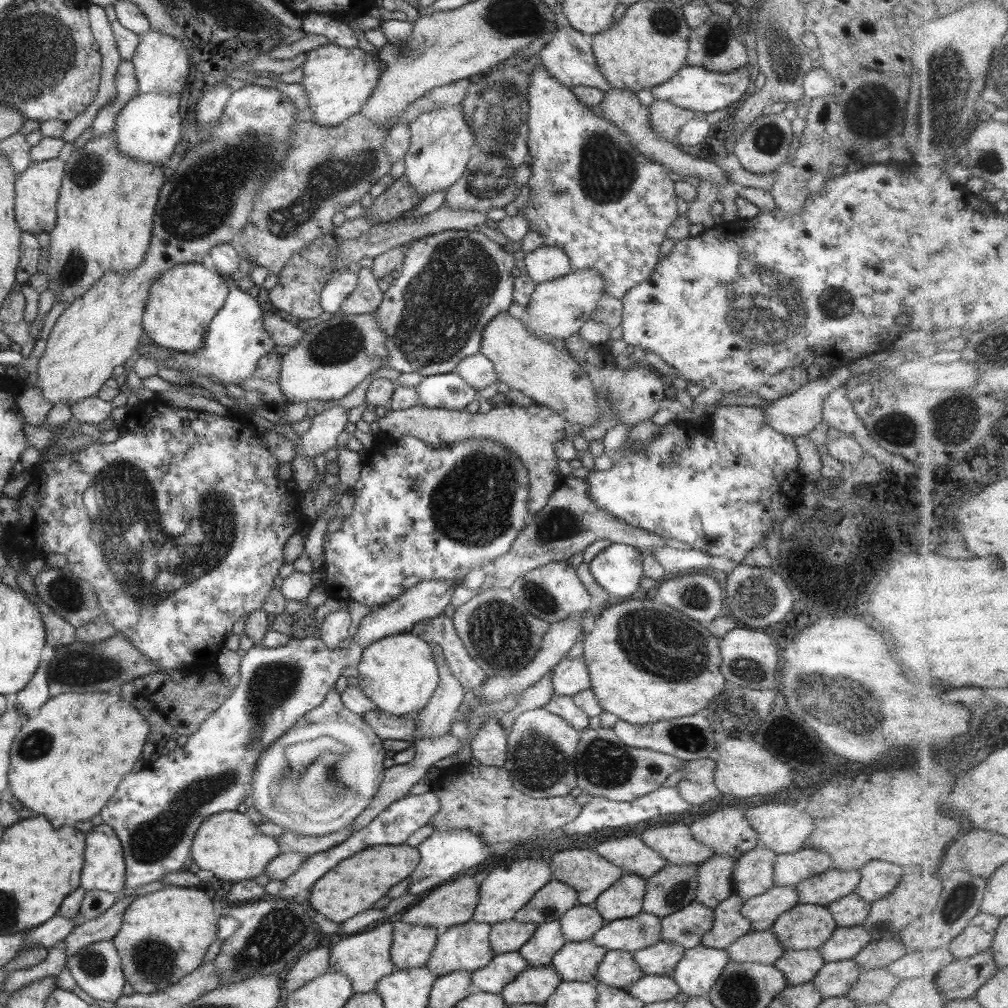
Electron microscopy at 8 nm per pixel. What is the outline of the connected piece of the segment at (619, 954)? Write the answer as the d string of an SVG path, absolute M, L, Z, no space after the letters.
M607 951L597 966L593 983L599 982L607 986L627 990L627 988L643 976L643 971L635 963L627 951Z

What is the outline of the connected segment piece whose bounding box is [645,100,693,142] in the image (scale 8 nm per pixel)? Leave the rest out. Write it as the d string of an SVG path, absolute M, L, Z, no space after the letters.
M654 100L645 108L650 128L666 142L675 141L678 130L687 122L688 118L693 116L687 110L659 100Z

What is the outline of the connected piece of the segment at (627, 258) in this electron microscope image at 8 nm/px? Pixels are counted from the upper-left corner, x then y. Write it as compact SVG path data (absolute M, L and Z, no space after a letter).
M539 66L530 72L530 86L527 88L526 100L529 106L527 120L528 142L526 146L530 157L527 165L531 170L531 177L526 182L529 185L527 204L518 211L518 216L527 222L529 230L533 230L533 232L537 232L541 236L543 245L561 248L569 257L573 270L597 270L605 280L605 295L620 299L631 287L647 280L660 259L659 246L661 246L663 239L666 238L665 232L678 216L677 207L675 206L677 199L674 191L674 181L667 176L665 168L661 164L652 162L650 158L640 154L630 144L628 137L622 134L619 129L614 128L613 124L601 118L596 109L581 105L575 99L574 94L567 87L556 82L543 69L543 66Z

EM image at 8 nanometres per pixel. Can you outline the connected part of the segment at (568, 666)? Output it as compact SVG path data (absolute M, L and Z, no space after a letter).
M578 656L576 658L562 658L557 662L557 664L552 668L550 672L551 685L554 695L556 696L569 696L573 697L575 694L581 692L581 690L589 689L589 672L587 672L587 666L583 662L583 656Z

